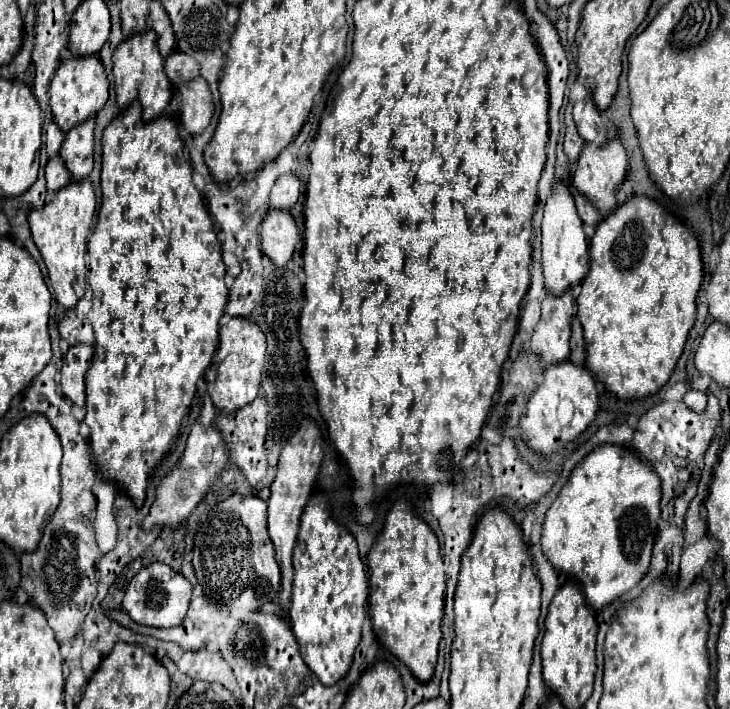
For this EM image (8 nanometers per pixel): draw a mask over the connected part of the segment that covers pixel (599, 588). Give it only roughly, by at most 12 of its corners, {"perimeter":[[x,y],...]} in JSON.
{"perimeter":[[606,443],[570,473],[542,549],[594,611],[650,565],[660,477]]}

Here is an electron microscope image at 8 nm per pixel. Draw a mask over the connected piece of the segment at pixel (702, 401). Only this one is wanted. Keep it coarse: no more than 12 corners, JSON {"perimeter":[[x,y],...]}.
{"perimeter":[[690,389],[684,403],[692,411],[706,407],[706,393]]}

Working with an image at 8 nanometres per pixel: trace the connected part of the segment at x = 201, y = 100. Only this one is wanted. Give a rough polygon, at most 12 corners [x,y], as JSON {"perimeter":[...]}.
{"perimeter":[[198,77],[178,89],[182,127],[202,133],[214,115],[206,79]]}

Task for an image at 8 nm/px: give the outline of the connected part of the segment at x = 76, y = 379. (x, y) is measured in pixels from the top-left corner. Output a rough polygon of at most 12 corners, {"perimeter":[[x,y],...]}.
{"perimeter":[[76,345],[64,355],[62,393],[86,405],[86,373],[94,349]]}

